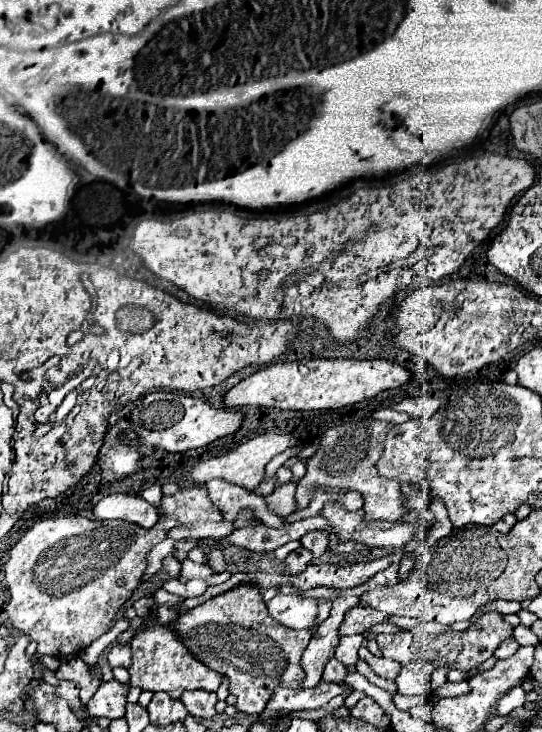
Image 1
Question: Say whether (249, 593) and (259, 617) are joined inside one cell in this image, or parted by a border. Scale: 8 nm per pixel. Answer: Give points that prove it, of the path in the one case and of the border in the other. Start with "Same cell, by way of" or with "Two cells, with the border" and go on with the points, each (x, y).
Same cell, by way of (243, 613)

